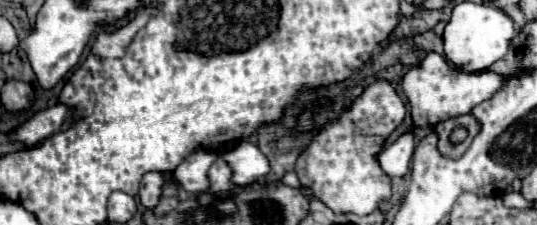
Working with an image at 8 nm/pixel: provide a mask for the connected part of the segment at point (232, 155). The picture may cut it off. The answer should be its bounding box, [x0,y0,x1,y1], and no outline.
[220,140,270,186]

